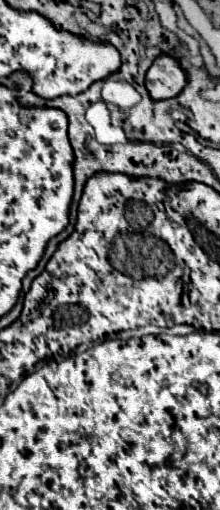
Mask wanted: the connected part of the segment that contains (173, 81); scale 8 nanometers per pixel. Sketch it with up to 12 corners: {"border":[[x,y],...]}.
{"border":[[160,56],[146,74],[152,100],[174,98],[186,74],[172,56]]}

